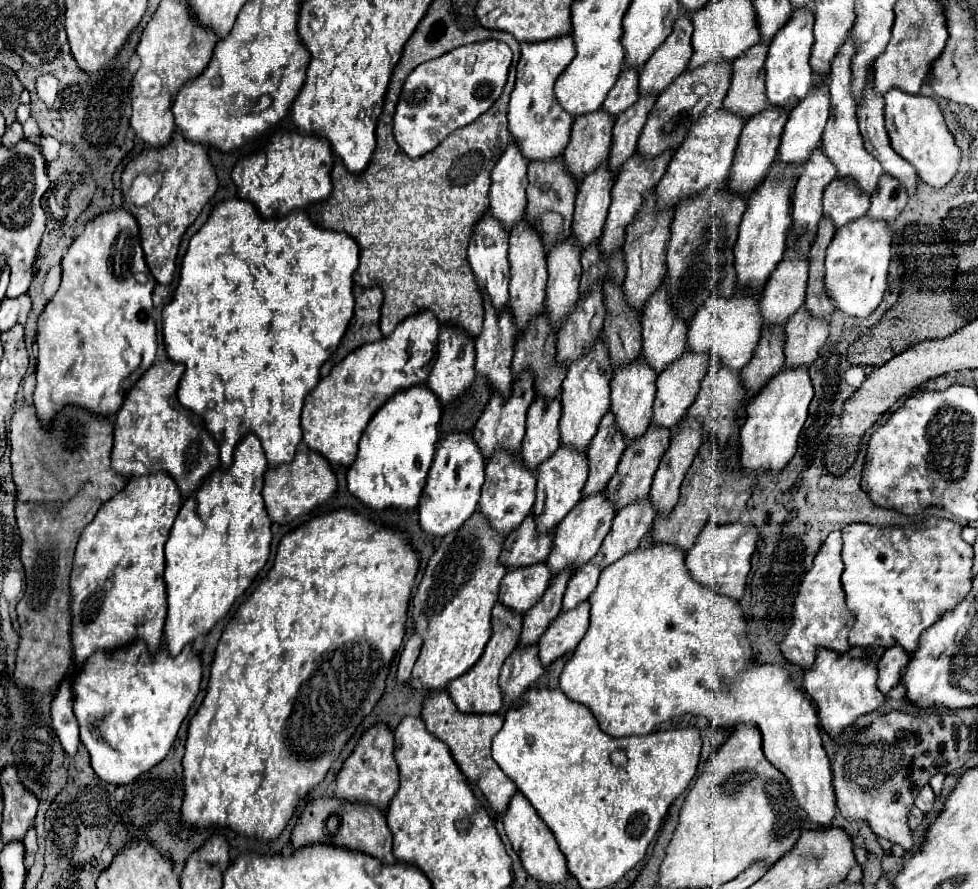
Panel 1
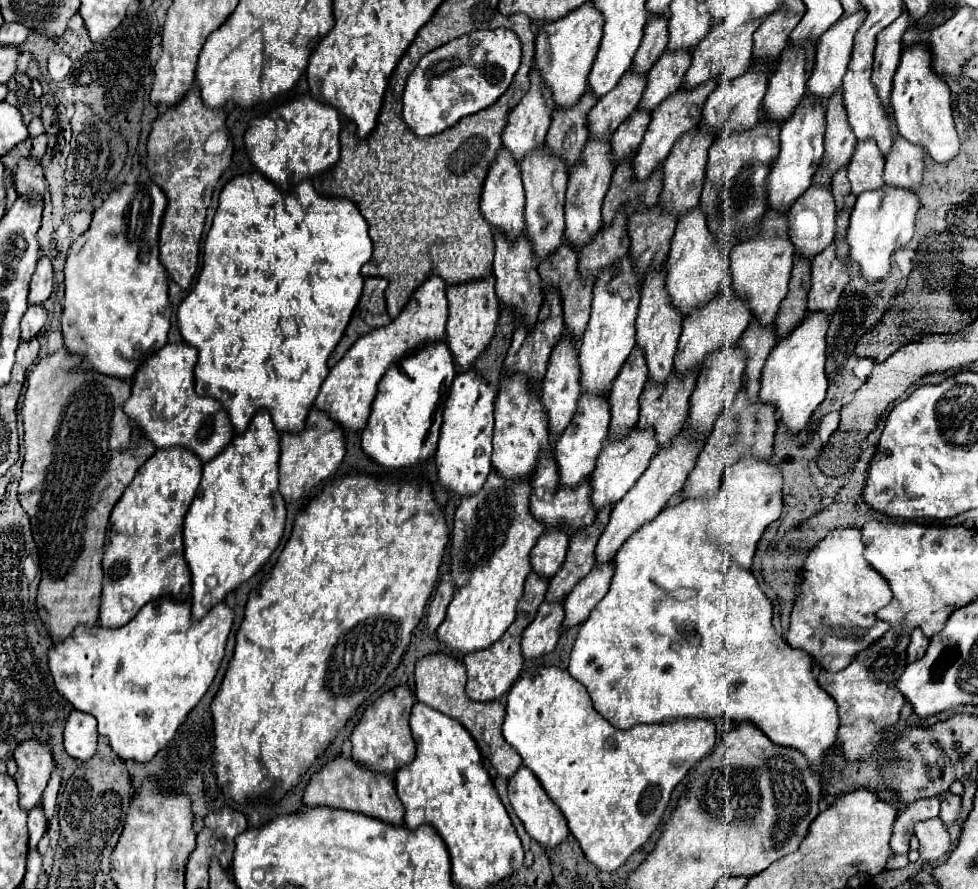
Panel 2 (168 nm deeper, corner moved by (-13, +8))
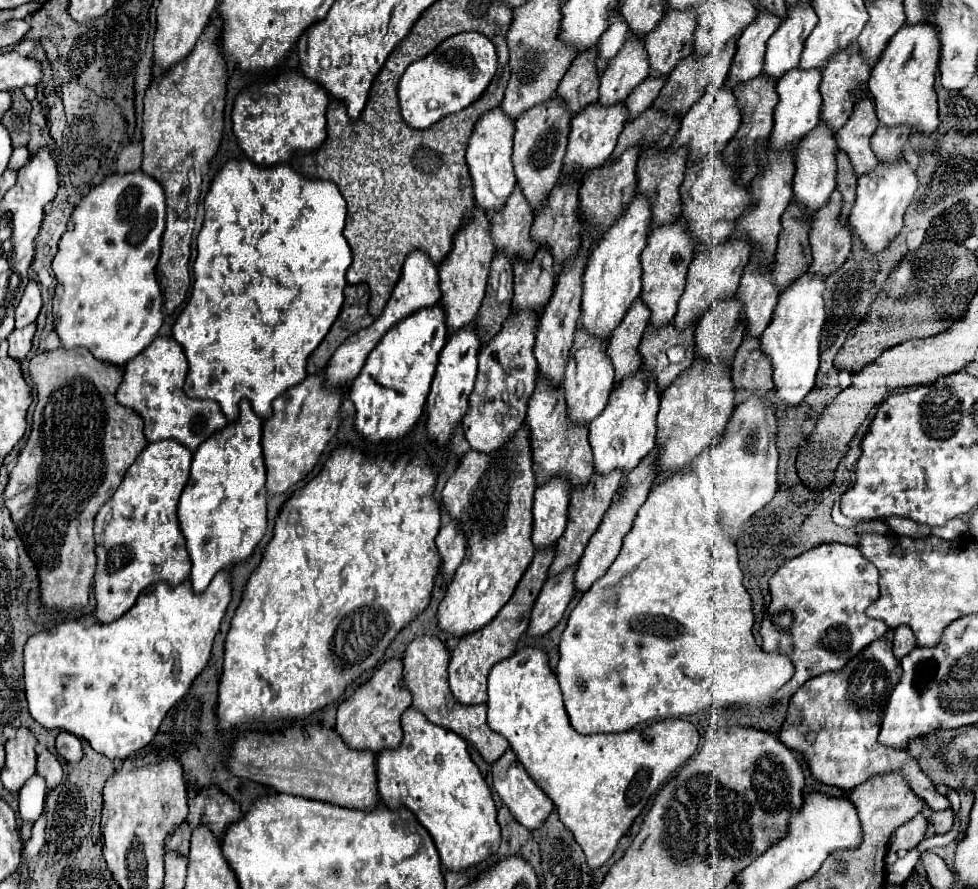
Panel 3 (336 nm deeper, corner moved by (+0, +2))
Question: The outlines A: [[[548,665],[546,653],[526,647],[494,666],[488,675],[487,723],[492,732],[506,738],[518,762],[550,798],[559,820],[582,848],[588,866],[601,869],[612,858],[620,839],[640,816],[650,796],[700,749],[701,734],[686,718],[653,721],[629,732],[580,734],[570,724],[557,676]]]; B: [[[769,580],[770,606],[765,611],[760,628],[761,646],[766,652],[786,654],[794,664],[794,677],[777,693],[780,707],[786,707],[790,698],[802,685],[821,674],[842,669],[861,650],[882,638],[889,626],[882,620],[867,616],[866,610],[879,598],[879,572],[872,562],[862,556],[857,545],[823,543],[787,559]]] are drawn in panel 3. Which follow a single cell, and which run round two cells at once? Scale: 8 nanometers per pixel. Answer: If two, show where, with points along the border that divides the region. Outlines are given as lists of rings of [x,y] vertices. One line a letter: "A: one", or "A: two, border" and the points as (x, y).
A: one
B: one

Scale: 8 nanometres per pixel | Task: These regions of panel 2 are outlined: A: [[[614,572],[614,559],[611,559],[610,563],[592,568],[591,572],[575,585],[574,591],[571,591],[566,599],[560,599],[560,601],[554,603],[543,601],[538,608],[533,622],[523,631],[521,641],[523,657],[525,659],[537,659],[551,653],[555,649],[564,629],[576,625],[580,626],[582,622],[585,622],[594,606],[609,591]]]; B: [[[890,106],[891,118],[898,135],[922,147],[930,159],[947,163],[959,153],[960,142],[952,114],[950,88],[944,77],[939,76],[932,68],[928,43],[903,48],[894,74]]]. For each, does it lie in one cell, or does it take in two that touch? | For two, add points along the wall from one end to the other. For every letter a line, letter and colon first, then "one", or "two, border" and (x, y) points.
A: two, border (565, 599), (563, 602), (564, 617), (561, 624), (563, 629)
B: one

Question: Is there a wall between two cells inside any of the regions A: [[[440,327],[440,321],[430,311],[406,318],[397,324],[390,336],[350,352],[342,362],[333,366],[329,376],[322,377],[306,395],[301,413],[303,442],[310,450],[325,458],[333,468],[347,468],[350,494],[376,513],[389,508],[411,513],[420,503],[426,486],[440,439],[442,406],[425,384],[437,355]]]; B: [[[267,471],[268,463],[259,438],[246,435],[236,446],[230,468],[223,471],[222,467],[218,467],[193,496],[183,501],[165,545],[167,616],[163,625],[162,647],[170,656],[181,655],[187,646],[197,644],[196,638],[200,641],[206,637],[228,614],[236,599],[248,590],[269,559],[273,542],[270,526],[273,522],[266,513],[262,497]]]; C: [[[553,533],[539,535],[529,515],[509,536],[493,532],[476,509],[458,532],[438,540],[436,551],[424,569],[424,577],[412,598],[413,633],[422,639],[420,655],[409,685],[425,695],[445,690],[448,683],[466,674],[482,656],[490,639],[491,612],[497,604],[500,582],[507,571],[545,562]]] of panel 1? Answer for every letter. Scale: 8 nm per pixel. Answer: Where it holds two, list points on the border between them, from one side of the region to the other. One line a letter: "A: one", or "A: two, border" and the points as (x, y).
A: two, border (424, 385), (414, 385), (398, 391), (369, 420), (359, 437), (353, 462), (347, 469)
B: one
C: two, border (505, 537), (497, 559), (507, 570)

